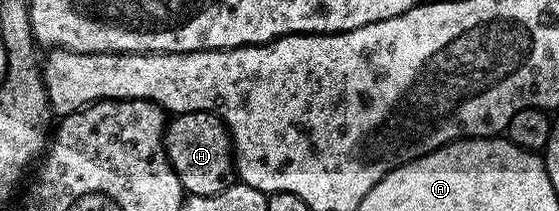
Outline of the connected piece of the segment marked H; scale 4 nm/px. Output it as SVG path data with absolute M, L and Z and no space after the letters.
M183 111L168 120L165 156L179 177L182 192L189 195L223 193L223 189L234 182L235 164L229 130L218 115L212 115L209 111Z

